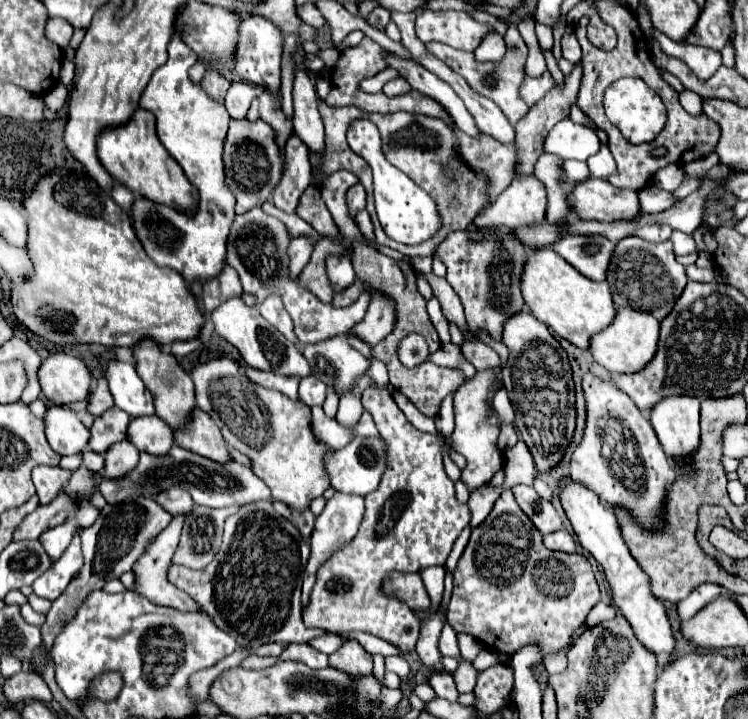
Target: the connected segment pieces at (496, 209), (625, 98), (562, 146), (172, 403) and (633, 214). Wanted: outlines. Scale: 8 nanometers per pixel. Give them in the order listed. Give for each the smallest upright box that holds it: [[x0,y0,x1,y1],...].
[[475,176,547,228],[603,78,667,144],[543,118,599,160],[133,338,195,428],[569,178,639,222]]

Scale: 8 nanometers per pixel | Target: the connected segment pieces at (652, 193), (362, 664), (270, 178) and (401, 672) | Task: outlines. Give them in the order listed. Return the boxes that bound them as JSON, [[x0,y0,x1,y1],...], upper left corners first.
[[639,186,677,214],[329,640,373,674],[225,120,281,214],[385,656,409,680]]

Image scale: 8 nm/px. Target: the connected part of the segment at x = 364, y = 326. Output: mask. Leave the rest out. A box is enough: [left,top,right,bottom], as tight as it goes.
[349,294,395,346]

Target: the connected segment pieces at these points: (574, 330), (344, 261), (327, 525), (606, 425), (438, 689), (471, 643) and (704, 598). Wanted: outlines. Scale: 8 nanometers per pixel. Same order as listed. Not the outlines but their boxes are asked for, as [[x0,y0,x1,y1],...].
[[521,248,615,350],[325,254,355,288],[301,492,363,606],[571,372,675,528],[429,672,459,702],[457,634,483,662],[677,584,721,620]]

